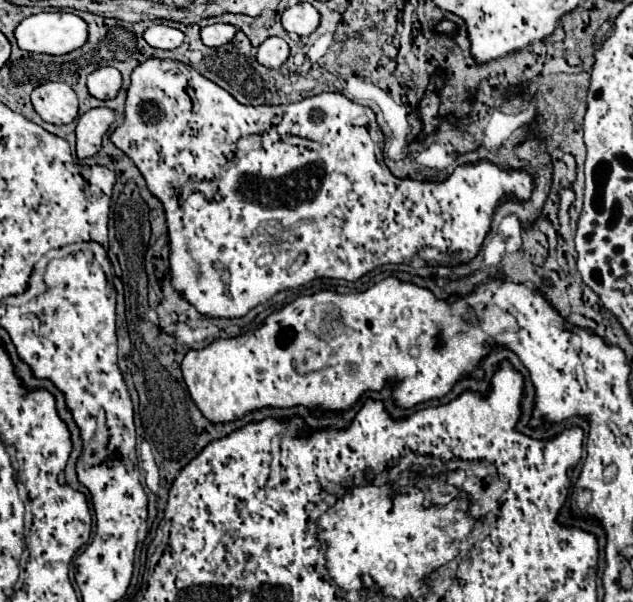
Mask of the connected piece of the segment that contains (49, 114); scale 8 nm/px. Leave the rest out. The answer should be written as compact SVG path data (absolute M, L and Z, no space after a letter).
M47 82L31 92L37 114L51 124L69 124L77 118L77 96L65 82Z

